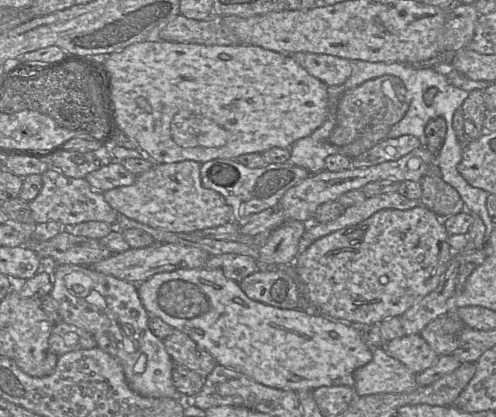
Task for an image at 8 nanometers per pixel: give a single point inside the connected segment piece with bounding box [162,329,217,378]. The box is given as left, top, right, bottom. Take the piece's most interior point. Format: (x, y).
(184, 351)

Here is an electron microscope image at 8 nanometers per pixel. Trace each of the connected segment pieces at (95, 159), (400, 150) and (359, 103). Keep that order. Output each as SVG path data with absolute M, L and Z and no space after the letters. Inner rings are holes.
M109 147L100 148L88 152L76 152L62 150L55 153L49 160L50 167L59 170L62 174L71 178L85 178L114 161Z
M404 135L387 138L359 157L352 159L351 166L354 168L367 168L383 162L396 161L420 147L422 145L415 136Z
M384 75L345 91L337 105L336 123L328 141L338 148L354 142L364 132L377 132L398 123L409 109L408 94L398 77Z

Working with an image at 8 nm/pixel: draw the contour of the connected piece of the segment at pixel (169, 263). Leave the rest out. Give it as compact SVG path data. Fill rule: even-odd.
M154 243L143 248L129 248L122 253L111 255L90 267L97 272L114 276L118 279L134 283L138 286L155 274L175 271L177 269L190 269L204 267L210 255L197 247L184 246L173 243Z

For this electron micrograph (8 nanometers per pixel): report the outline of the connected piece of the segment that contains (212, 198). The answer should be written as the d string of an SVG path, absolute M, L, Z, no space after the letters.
M191 160L155 164L152 169L137 176L132 185L108 190L103 195L117 213L170 232L192 232L233 222L232 209L225 199L203 186L200 165Z

